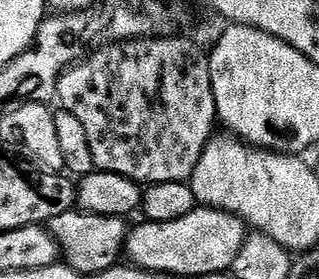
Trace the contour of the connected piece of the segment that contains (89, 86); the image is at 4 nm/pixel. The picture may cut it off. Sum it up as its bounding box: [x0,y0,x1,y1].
[57,38,218,186]

